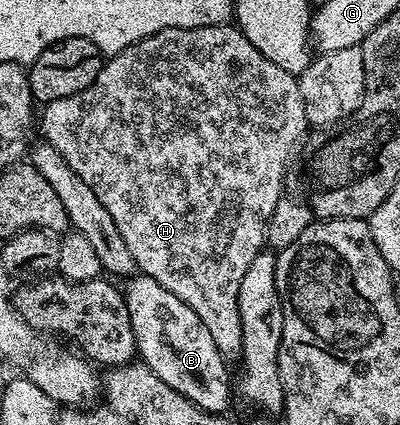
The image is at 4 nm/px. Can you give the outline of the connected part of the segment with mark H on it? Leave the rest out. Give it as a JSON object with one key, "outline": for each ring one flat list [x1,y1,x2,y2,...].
{"outline":[[235,25,195,26,194,28,166,28,154,36,146,36,130,48,111,55,98,72,94,84,74,96,66,96,62,100,54,100,43,107,44,115,39,115,38,126,44,129,43,137,60,155,94,188,94,196,102,200,102,208,110,212,114,224,118,224,118,232,122,232,122,240,126,240,126,248,130,248,130,256,134,256,137,271,162,284,178,300,182,300,190,308,194,308,194,316,206,324,206,332,218,344,221,354,236,356,242,344,242,320,238,312,238,288,242,284,242,276,246,276,246,268,261,253,266,242,266,223,272,215,272,209,285,193,284,173,288,165,296,158,300,145,304,142,304,133,310,130,306,120,306,112,302,104,302,94,297,75,278,68]]}

